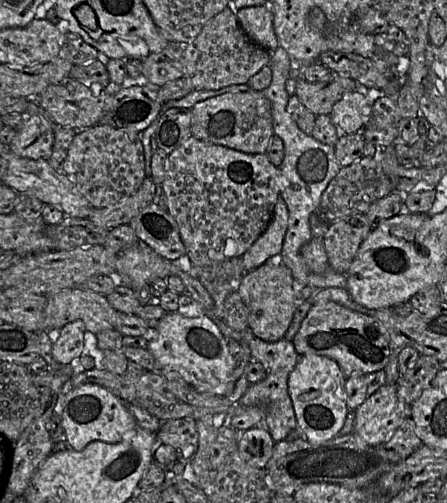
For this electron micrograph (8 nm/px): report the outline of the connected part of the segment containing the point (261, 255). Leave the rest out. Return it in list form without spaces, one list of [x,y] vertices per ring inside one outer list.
[[[279,196],[273,217],[266,230],[240,257],[244,272],[252,271],[270,259],[278,259],[288,225],[288,209],[284,199]]]

